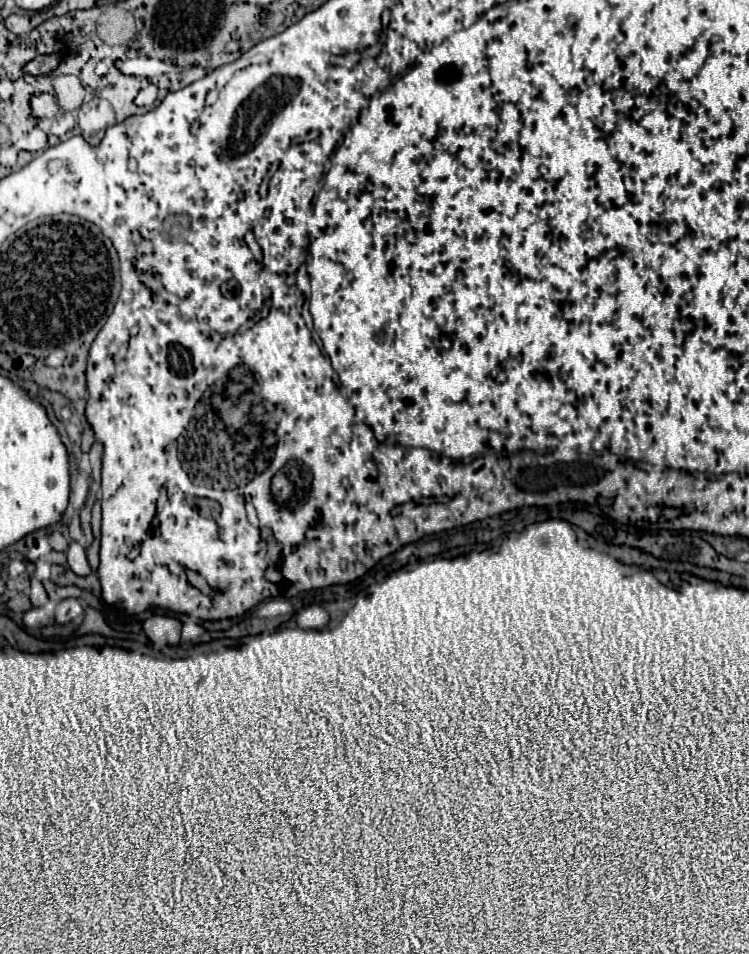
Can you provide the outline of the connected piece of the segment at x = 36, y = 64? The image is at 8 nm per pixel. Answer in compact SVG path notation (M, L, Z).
M44 55L44 57L38 57L38 59L34 59L32 63L28 63L26 67L24 67L24 71L26 73L30 73L30 75L44 75L44 73L50 73L50 71L54 71L56 67L58 67L58 57L54 57L54 55Z

